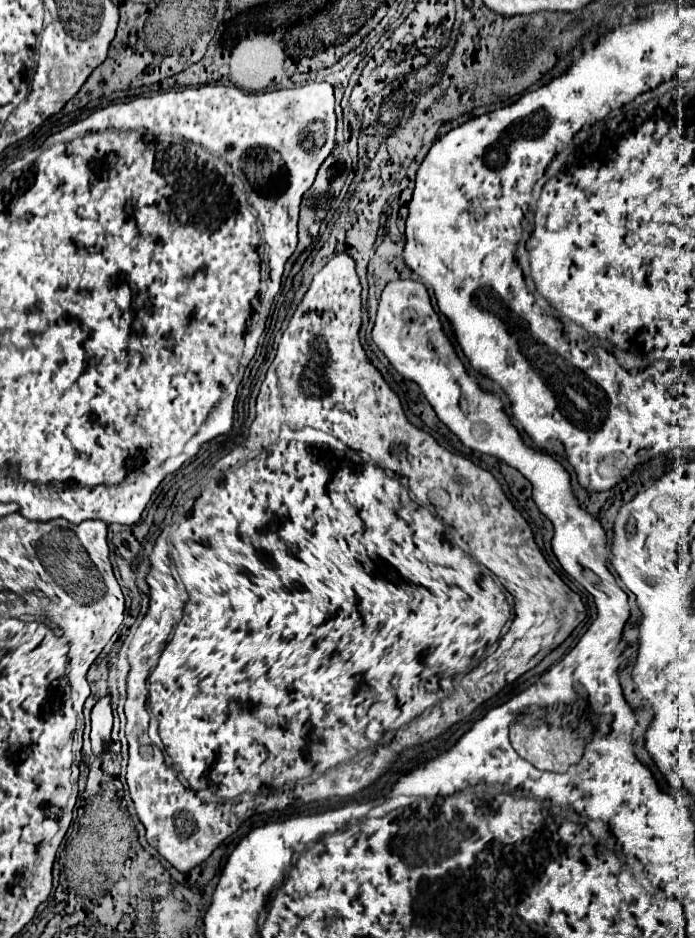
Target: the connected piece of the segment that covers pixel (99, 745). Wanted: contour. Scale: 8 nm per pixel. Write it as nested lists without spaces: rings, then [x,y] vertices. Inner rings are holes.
[[[103,696],[91,710],[91,746],[93,756],[103,754],[105,744],[109,742],[113,728],[113,714],[111,714],[111,696]]]

